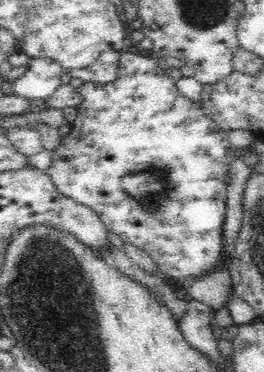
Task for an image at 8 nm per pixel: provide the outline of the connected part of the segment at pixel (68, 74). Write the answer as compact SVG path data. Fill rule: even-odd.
M106 51L91 65L84 68L65 70L65 79L80 78L84 82L109 83L117 77L117 66L121 51Z

